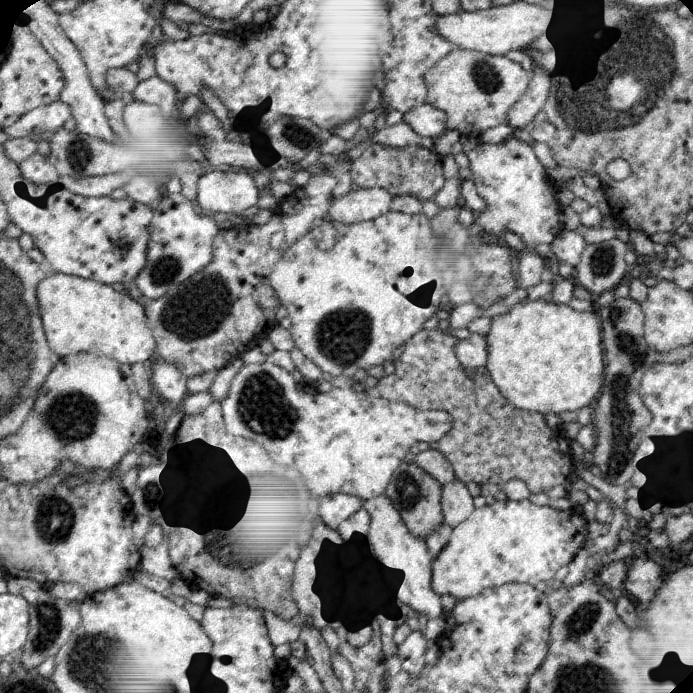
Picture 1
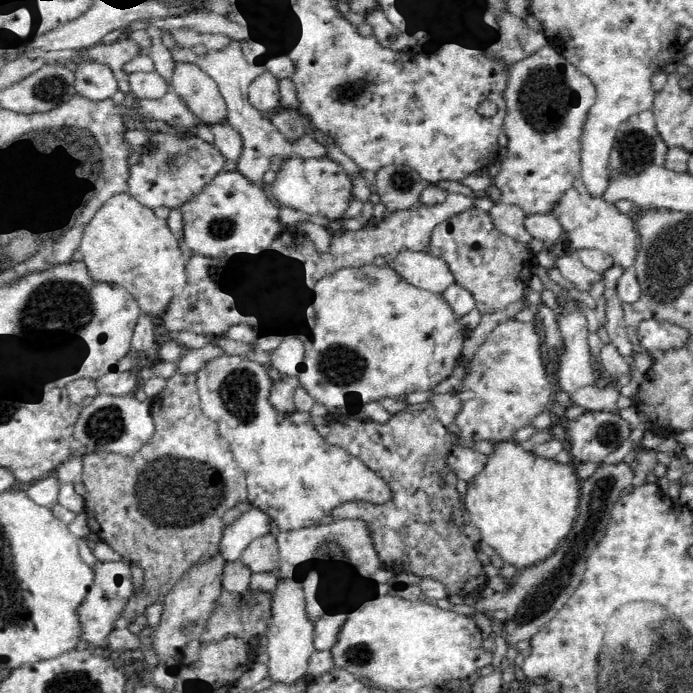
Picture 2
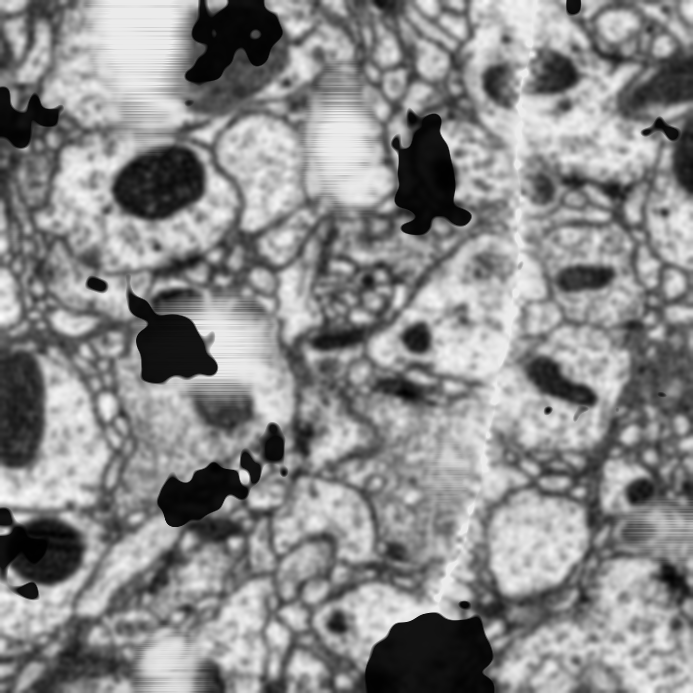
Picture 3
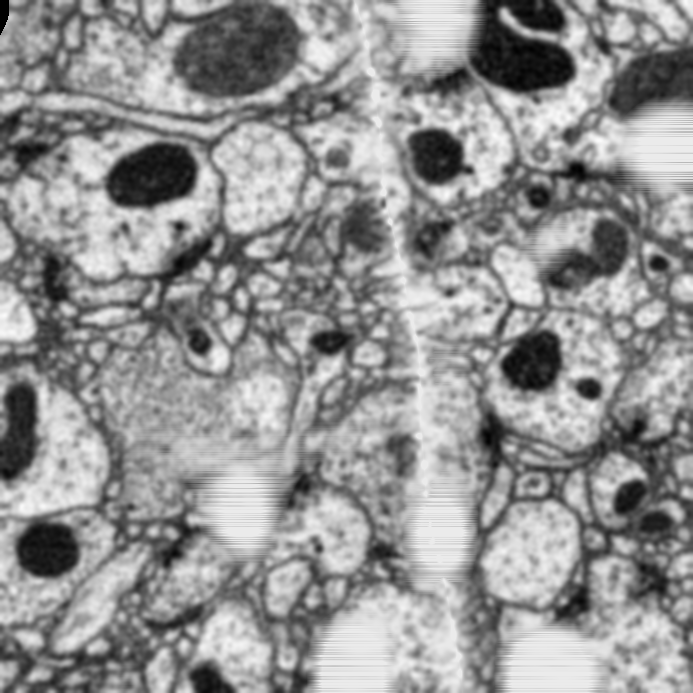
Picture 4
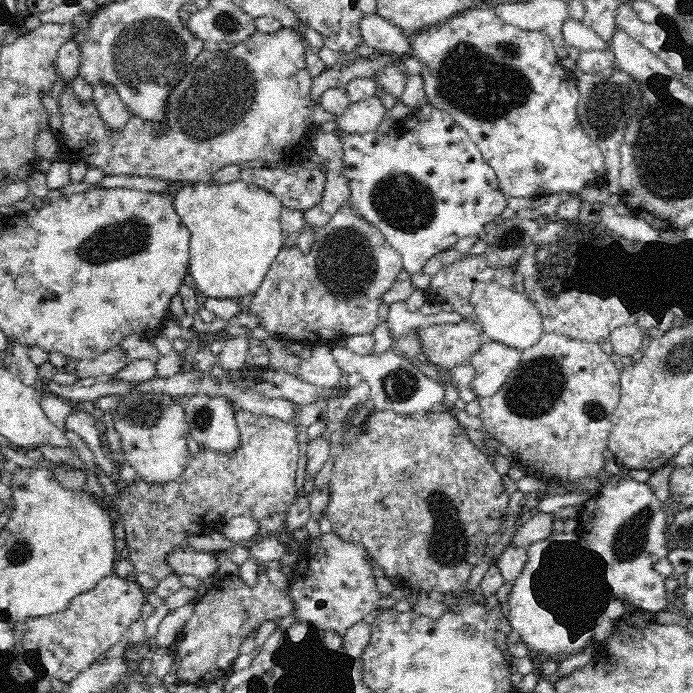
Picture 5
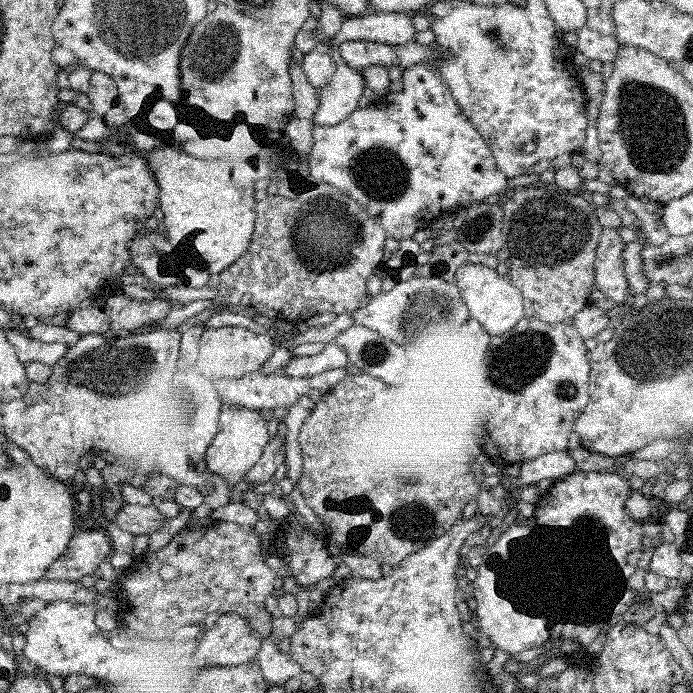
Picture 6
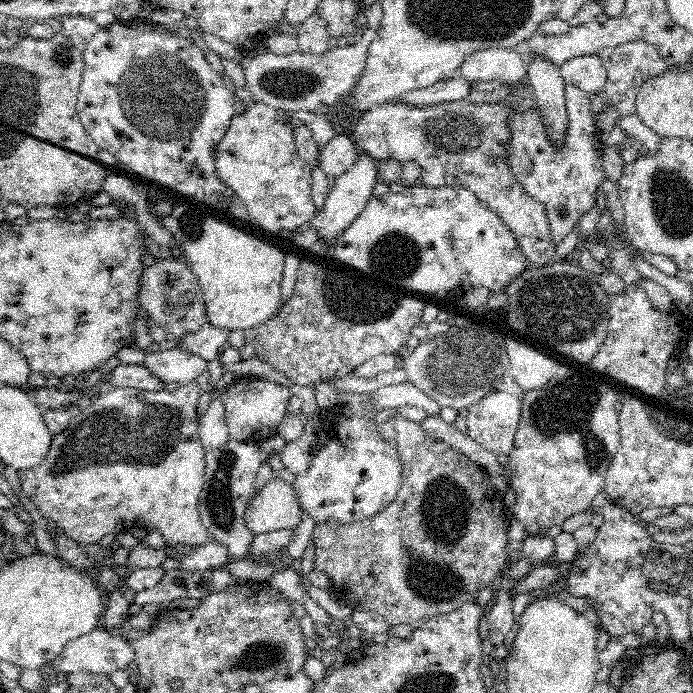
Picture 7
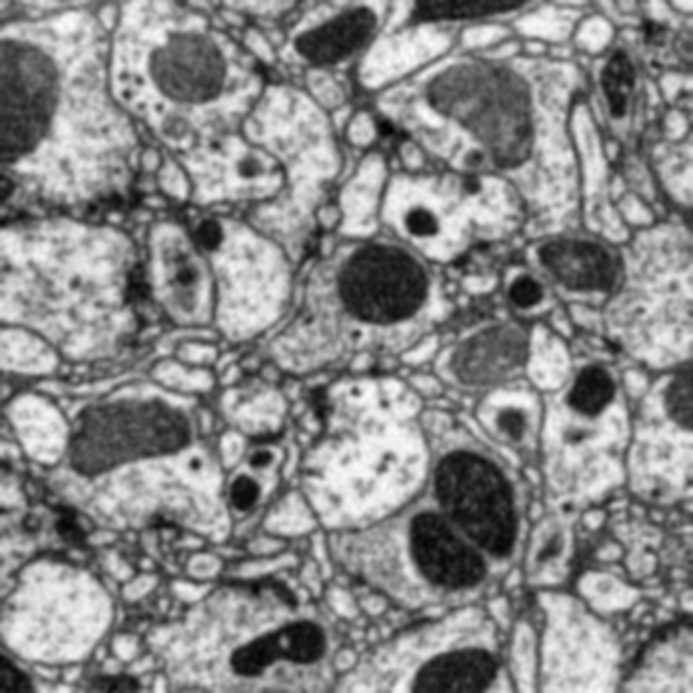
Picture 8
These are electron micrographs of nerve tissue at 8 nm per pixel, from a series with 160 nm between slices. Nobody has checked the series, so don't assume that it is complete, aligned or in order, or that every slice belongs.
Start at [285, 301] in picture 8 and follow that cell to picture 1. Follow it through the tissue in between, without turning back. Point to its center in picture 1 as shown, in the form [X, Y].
[79, 314]

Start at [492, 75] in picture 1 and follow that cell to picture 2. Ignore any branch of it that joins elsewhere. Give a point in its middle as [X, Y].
[589, 222]

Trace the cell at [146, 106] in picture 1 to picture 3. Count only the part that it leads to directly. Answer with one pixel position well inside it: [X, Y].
[432, 61]

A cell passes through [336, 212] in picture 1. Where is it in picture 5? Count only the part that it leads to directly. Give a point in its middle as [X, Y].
[508, 318]

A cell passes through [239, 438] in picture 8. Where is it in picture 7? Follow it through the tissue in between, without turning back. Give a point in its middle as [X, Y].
[214, 432]

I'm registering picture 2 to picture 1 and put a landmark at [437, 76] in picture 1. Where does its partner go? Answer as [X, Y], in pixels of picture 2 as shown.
[546, 190]

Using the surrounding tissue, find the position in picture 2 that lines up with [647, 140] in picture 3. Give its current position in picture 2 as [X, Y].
[491, 109]

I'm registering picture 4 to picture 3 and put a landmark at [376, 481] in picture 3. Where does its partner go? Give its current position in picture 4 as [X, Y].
[370, 476]

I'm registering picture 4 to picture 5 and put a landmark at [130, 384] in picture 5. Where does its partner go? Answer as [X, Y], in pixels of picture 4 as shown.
[146, 322]

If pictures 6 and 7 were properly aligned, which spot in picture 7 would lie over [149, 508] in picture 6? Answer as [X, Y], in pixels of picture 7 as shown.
[171, 565]

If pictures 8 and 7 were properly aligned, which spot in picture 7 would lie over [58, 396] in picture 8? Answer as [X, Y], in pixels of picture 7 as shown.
[43, 407]

